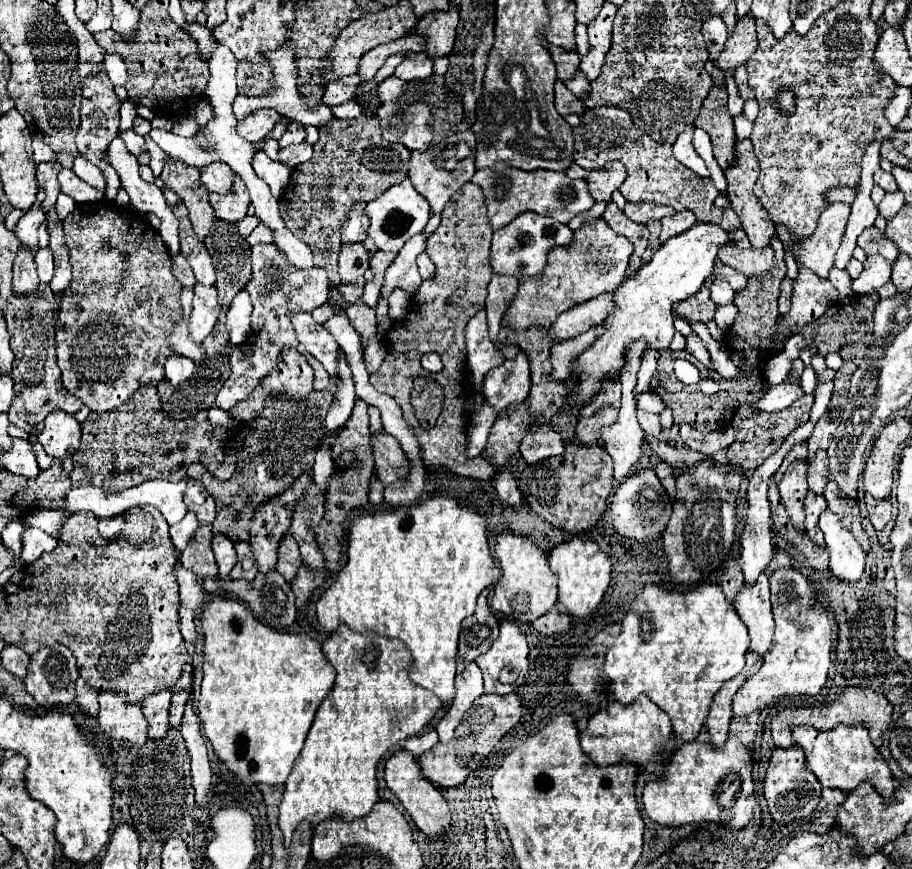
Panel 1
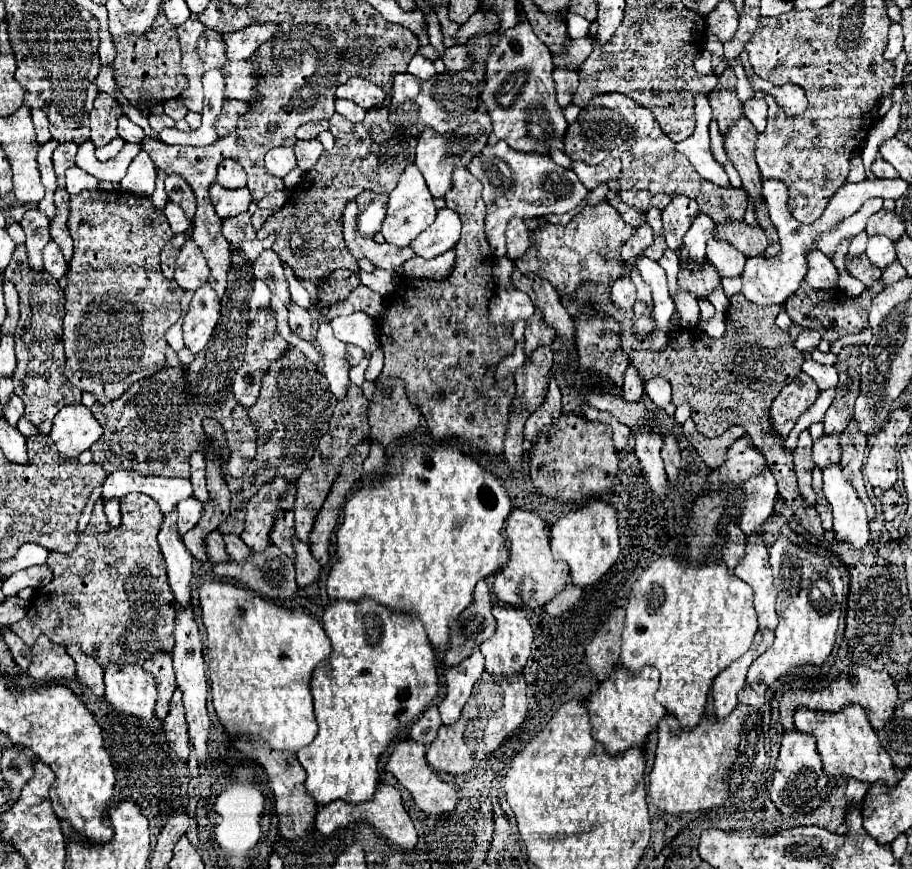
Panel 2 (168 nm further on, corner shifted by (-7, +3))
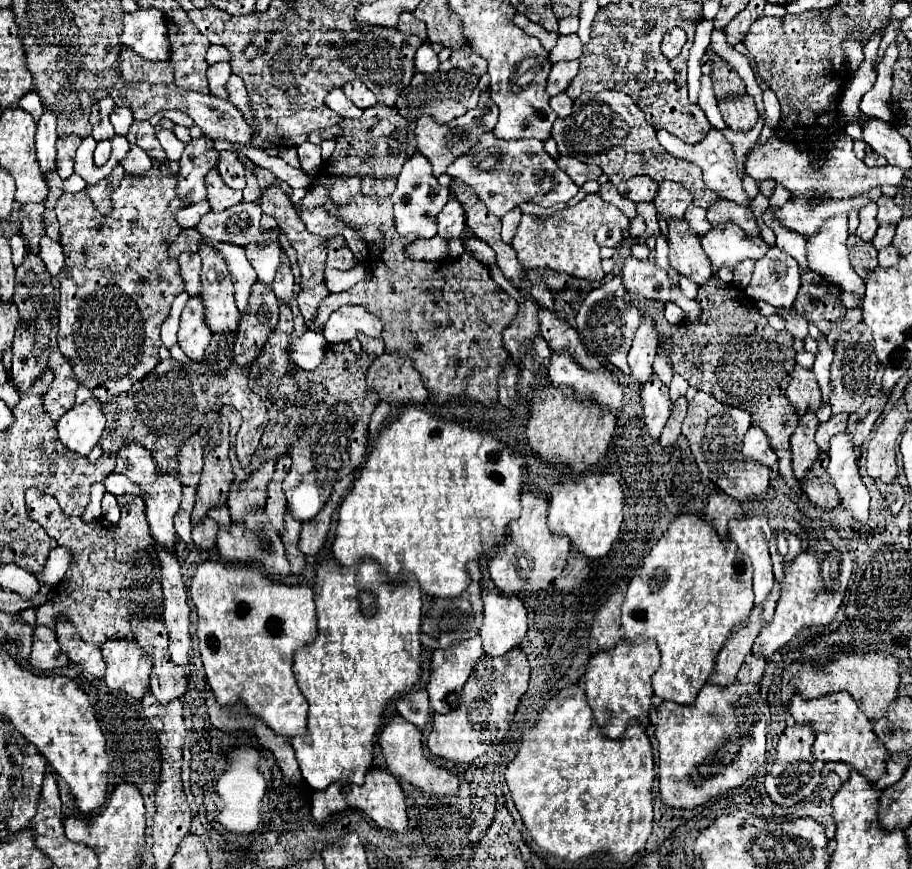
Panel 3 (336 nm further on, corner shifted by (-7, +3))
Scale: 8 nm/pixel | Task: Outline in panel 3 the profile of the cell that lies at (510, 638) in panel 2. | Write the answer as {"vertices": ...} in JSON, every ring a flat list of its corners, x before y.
{"vertices":[[482,591,482,629,484,651,488,657,504,655,518,647,526,635,528,619,524,603,516,595,502,595,498,591]]}

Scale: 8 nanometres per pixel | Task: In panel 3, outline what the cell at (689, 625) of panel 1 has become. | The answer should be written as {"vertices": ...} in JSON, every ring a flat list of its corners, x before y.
{"vertices":[[678,515,658,543,652,547,650,555,644,557,642,567,632,577,624,603,622,603,622,627,624,637,628,641,644,641,656,639,662,663,658,671,652,675,654,693,666,701,690,705,694,703,698,691,708,681,714,659,722,649,726,637,736,629,740,621,744,621,754,607,752,593,752,565,750,557,738,553,738,547,730,541,724,541,714,533,714,527,698,515]]}

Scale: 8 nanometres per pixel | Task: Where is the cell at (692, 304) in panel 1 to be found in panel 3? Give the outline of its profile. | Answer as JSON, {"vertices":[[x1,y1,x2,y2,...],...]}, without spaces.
{"vertices":[[686,219,668,221,668,245,670,245,670,265,702,285,712,277,712,265,700,245,700,237,686,225]]}

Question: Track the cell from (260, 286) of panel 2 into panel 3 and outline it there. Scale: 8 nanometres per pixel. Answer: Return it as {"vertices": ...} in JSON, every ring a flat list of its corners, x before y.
{"vertices":[[276,239,270,241,252,241,246,249,246,257,254,267,258,281,264,285,272,285,274,273,280,265,280,243]]}

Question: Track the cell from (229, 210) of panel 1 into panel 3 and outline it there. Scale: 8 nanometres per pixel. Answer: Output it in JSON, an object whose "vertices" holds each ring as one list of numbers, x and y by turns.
{"vertices":[[212,169,208,175,206,175,206,189,208,189,208,201,210,201,210,207,212,211,224,211,236,203,242,201,242,191,234,191,230,189,222,177,218,175,216,169]]}

